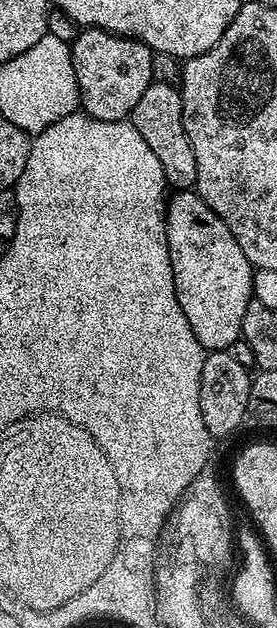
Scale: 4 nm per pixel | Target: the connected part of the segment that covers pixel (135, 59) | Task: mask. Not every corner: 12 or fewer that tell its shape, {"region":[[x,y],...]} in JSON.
{"region":[[82,28],[70,44],[81,111],[126,120],[155,83],[137,38]]}

